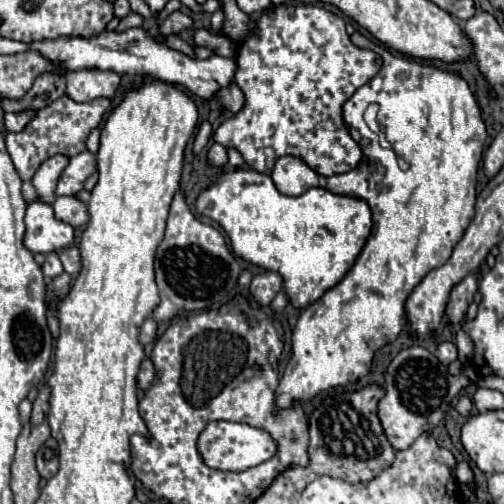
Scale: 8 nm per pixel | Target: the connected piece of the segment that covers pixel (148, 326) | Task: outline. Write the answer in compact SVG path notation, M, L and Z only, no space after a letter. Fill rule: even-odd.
M148 317L140 327L140 343L148 345L148 343L154 343L154 339L156 339L156 321Z

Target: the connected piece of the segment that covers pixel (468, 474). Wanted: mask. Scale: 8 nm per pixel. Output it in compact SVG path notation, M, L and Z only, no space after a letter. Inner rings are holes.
M458 463L458 465L454 467L454 477L456 477L460 483L470 483L470 481L474 479L468 463Z

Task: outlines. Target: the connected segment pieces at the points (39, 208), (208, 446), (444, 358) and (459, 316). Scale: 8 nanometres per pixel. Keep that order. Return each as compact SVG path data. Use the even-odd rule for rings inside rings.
M34 199L26 207L26 247L32 253L54 253L74 241L74 227L56 219L50 203Z
M212 421L198 437L198 451L208 467L238 472L268 461L276 453L276 445L262 429L250 425L232 425L232 421Z
M440 343L438 345L438 351L436 351L436 357L442 365L450 365L452 361L456 361L458 357L458 351L456 351L456 345L454 343Z
M476 275L464 277L452 289L452 295L450 295L450 301L448 301L448 307L446 307L446 315L448 315L448 319L450 319L452 325L460 325L464 321L466 311L468 311L468 305L472 303L476 289L478 289Z

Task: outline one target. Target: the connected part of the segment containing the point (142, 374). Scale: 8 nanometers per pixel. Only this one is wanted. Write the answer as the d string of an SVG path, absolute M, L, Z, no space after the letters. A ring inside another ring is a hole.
M144 359L140 365L140 371L138 371L138 387L148 389L152 385L152 379L154 379L154 367L152 367L150 359Z

